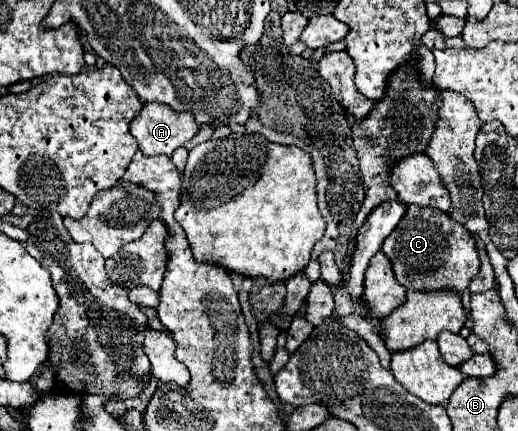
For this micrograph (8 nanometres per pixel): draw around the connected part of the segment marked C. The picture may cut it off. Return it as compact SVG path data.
M409 205L403 221L393 229L393 233L385 239L381 251L387 255L387 259L393 265L395 279L407 289L407 291L455 291L463 293L471 279L479 273L479 255L475 247L475 239L467 235L467 229L459 223L455 223L447 213L429 209L429 207L415 207Z

